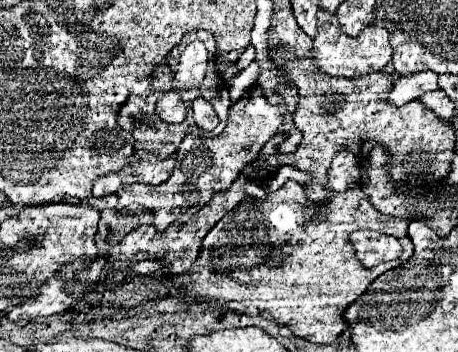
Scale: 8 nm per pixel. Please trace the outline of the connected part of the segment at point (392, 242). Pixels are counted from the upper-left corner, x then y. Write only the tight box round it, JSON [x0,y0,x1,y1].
[348,231,402,269]

